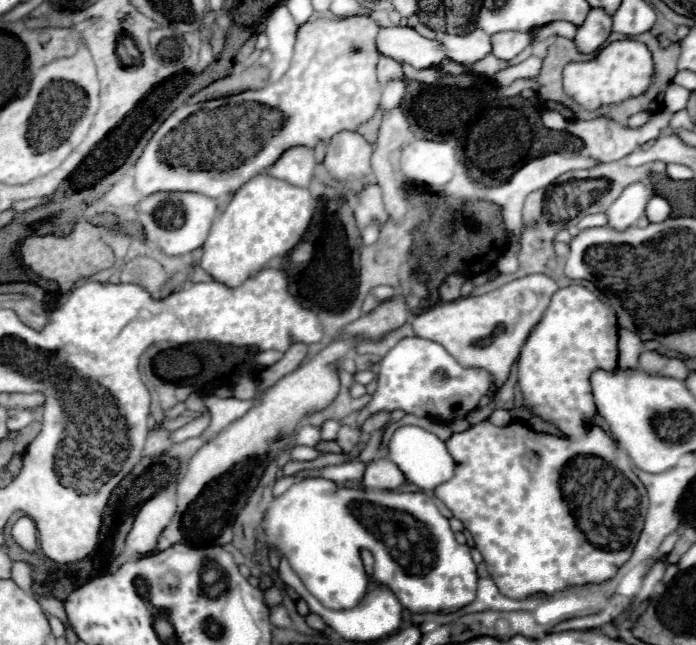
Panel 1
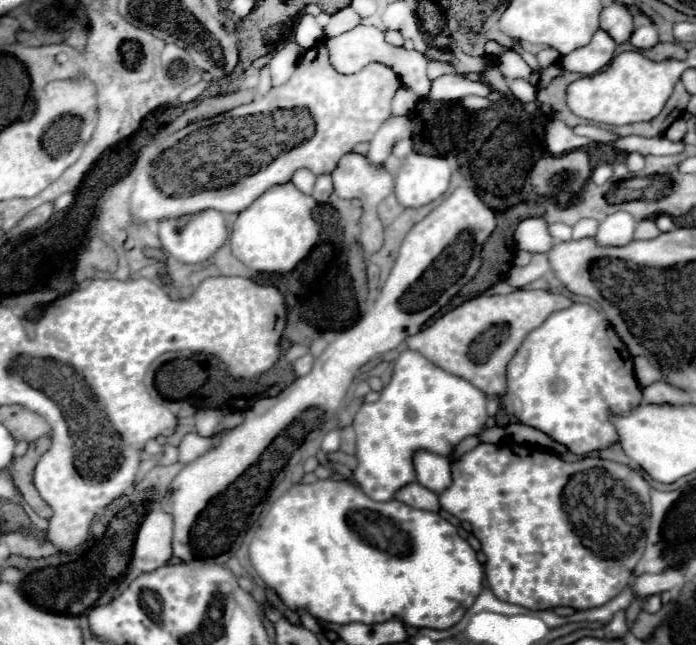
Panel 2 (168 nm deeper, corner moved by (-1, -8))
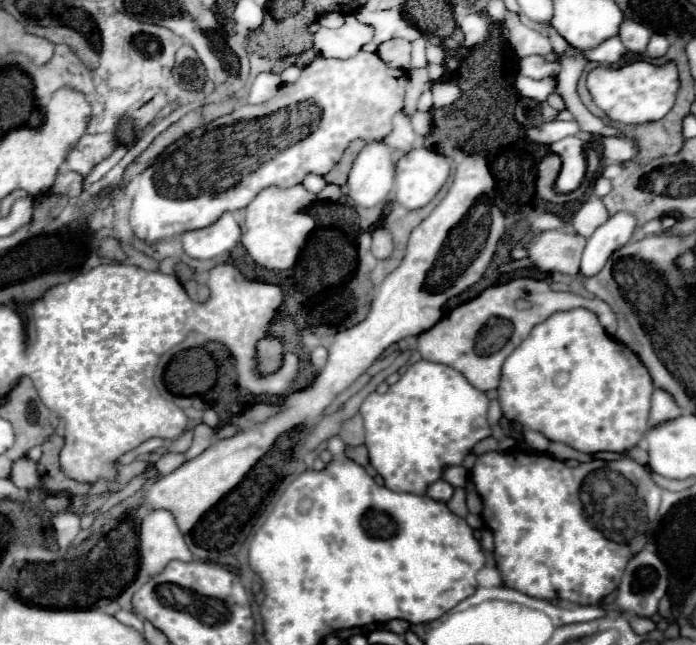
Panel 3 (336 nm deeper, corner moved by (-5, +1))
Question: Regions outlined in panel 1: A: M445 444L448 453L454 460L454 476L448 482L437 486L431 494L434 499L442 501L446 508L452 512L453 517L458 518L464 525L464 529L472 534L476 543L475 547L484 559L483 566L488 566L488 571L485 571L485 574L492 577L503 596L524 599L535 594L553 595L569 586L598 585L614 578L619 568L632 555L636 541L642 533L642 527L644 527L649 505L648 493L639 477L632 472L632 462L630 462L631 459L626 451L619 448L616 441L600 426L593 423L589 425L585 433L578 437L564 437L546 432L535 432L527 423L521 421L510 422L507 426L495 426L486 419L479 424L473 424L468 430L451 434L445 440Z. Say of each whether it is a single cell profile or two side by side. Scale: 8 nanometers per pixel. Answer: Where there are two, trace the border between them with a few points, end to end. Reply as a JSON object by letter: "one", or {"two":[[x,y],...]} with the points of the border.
{"A":"one"}

